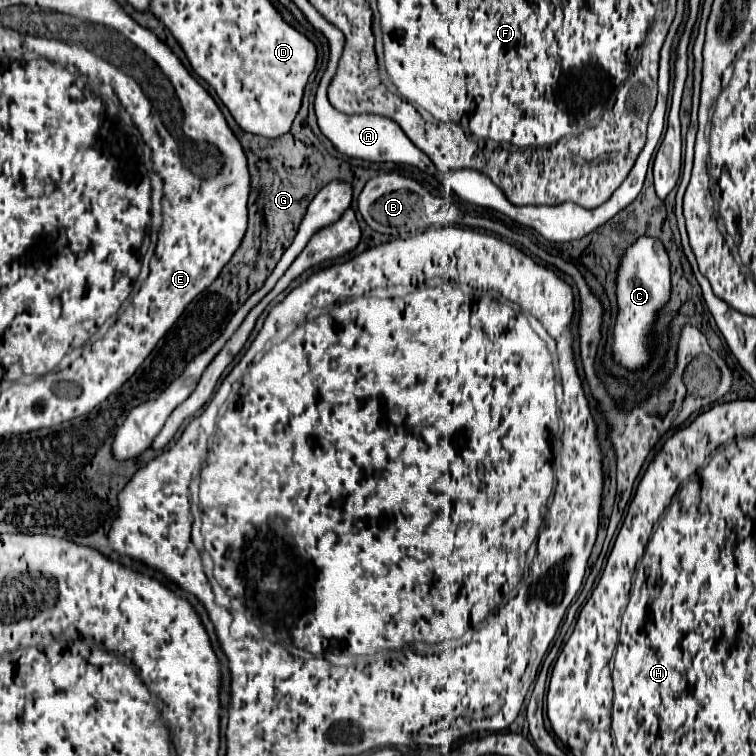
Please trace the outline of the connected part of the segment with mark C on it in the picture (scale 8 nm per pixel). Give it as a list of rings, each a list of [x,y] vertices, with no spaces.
[[[641,236],[627,252],[619,268],[617,276],[617,302],[619,302],[619,316],[617,324],[613,328],[613,354],[615,360],[627,366],[629,370],[635,370],[639,366],[645,366],[647,356],[647,344],[645,336],[651,330],[651,324],[655,320],[657,310],[669,300],[669,256],[657,238]]]

